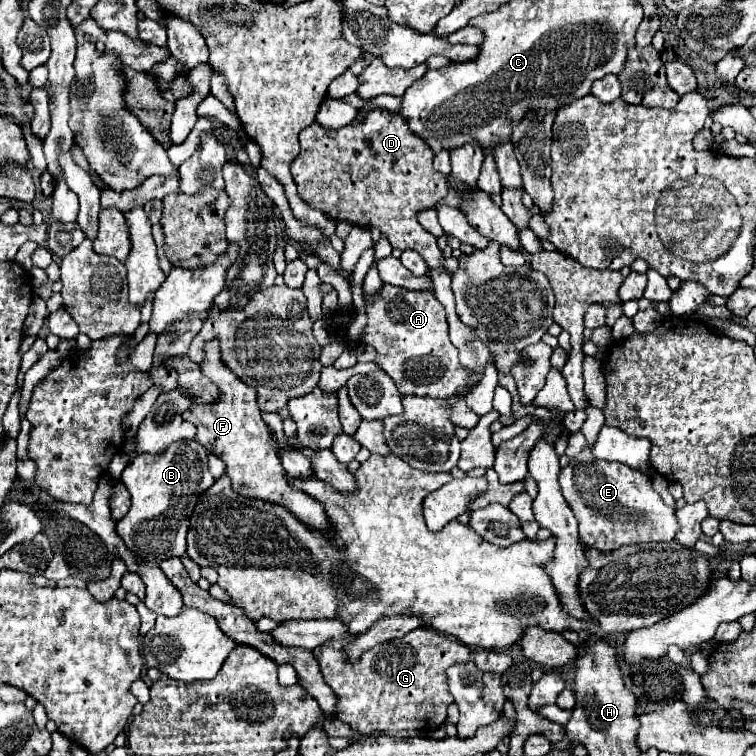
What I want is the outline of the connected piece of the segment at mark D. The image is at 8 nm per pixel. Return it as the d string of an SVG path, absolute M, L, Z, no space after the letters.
M376 108L364 117L357 115L352 124L344 126L344 130L326 130L314 122L300 132L300 144L302 150L292 162L292 178L298 186L300 198L308 206L322 210L332 220L344 220L362 228L378 228L388 236L392 248L416 250L420 256L424 256L430 270L444 270L440 264L444 256L436 244L436 236L424 230L416 216L420 210L434 208L448 194L446 178L432 168L434 152L408 128L404 116Z

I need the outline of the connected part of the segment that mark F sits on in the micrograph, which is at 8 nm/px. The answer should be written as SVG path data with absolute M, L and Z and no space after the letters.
M216 340L206 344L206 358L200 366L202 366L204 374L208 374L208 378L212 378L216 382L216 386L220 388L220 398L212 406L200 406L196 402L196 398L192 398L194 400L192 410L188 410L188 414L184 414L184 420L192 422L198 428L196 440L206 450L214 452L218 458L222 458L226 462L226 472L232 480L232 488L238 494L248 496L248 498L264 498L268 502L276 502L276 504L292 510L292 514L296 514L296 518L304 520L306 526L314 526L314 530L320 530L320 532L330 532L330 522L324 514L324 508L308 494L294 490L290 486L290 480L284 474L284 468L280 466L280 456L278 456L276 444L272 440L272 430L260 416L262 412L256 402L256 390L252 390L244 382L240 382L240 378L236 378L236 374L232 374L220 362L218 346L220 344Z

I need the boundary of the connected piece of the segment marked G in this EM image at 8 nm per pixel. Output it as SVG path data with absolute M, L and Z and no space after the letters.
M424 626L402 638L376 644L366 650L358 662L350 662L344 650L330 646L316 654L322 678L338 698L334 716L362 734L376 730L432 732L444 726L446 708L452 704L444 672L456 662L468 662L470 656L472 650L458 638Z

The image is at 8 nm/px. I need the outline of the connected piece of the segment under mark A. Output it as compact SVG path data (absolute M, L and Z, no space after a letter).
M384 284L382 290L376 296L368 296L364 304L368 322L356 342L376 350L376 364L392 376L402 396L450 398L482 380L482 374L468 372L458 362L458 348L448 336L446 310L432 292L410 292Z

